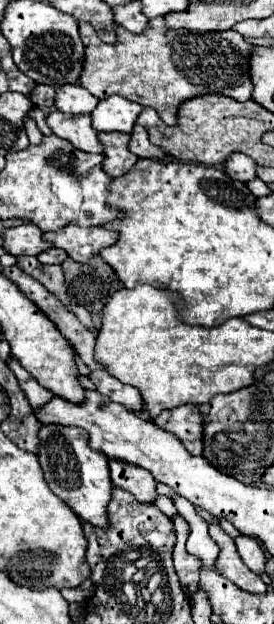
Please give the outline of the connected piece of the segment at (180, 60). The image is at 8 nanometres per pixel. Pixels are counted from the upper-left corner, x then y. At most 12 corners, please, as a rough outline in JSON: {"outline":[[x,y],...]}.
{"outline":[[164,18],[116,44],[80,24],[82,86],[176,126],[196,96],[252,98],[236,30],[174,34]]}

